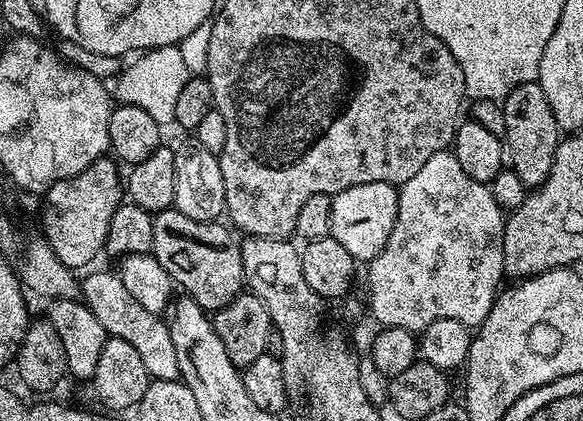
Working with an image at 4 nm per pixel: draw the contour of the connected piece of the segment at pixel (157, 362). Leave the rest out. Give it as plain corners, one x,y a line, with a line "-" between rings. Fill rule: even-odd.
97,270
86,278
80,279
81,293
87,308
95,312
95,320
103,324
106,335
119,340
127,340
139,352
143,365
147,367
150,379
153,380
178,380
179,359
175,356
175,344
171,341
169,323
160,314
153,314
139,304
123,284
120,274
109,270

